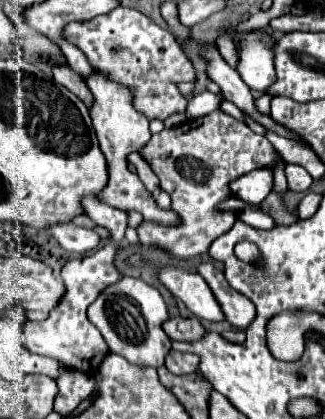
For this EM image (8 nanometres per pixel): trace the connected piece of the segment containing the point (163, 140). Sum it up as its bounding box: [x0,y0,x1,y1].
[137,110,276,260]

